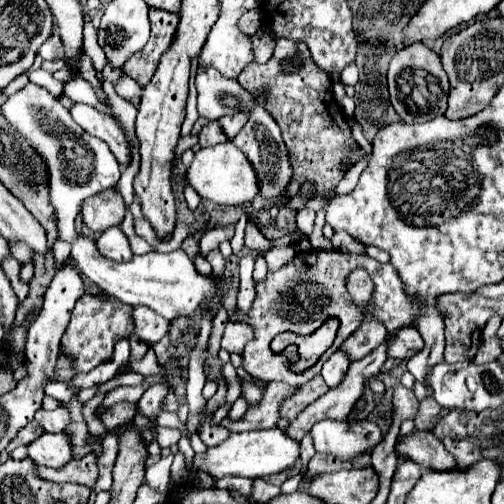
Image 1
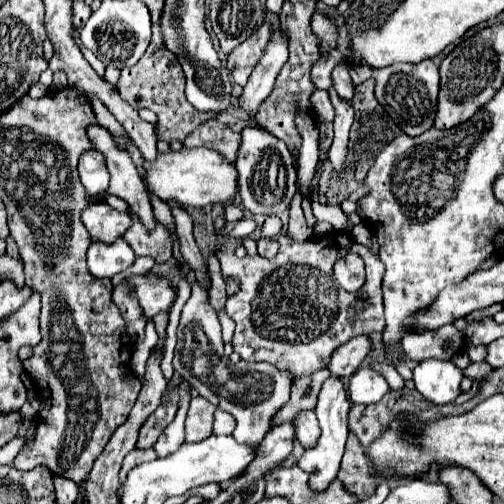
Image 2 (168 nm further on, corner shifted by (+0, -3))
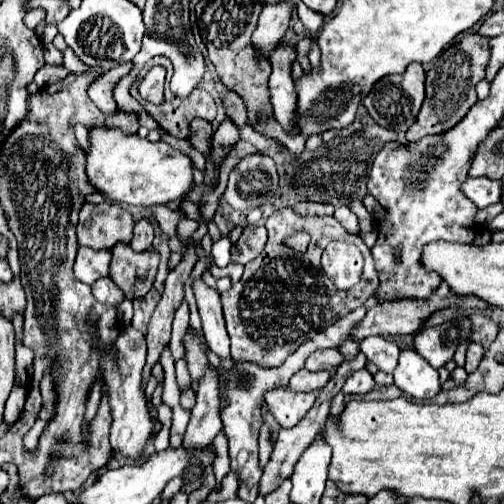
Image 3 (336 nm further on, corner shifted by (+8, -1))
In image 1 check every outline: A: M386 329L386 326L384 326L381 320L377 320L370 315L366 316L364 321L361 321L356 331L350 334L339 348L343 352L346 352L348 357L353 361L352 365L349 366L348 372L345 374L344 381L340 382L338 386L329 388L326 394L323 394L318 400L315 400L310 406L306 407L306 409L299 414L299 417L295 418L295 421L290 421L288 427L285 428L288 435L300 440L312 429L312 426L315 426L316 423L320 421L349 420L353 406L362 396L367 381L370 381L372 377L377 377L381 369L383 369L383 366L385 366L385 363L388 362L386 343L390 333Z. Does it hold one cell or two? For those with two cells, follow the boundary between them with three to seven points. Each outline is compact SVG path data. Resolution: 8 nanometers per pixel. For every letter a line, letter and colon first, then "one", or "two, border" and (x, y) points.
A: two, border (386, 341), (364, 357), (353, 361)

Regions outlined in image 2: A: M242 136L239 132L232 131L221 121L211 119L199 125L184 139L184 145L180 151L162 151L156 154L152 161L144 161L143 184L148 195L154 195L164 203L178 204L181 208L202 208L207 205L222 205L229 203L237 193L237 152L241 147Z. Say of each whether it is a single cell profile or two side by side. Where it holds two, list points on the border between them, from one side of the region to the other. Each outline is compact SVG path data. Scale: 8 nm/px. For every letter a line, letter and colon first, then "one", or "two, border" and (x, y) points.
A: two, border (183, 147), (203, 146), (212, 148), (230, 163), (234, 164)

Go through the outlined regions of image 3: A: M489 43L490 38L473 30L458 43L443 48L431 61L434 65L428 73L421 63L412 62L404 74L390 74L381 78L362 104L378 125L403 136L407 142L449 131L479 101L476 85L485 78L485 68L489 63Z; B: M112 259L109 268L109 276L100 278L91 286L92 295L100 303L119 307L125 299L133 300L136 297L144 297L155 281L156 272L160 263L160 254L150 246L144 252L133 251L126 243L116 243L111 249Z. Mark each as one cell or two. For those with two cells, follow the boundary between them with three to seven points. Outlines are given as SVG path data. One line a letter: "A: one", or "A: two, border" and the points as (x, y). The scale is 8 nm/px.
A: two, border (427, 73), (424, 81), (423, 102), (417, 112), (415, 121), (404, 135)
B: two, border (109, 276), (118, 287), (126, 298)

